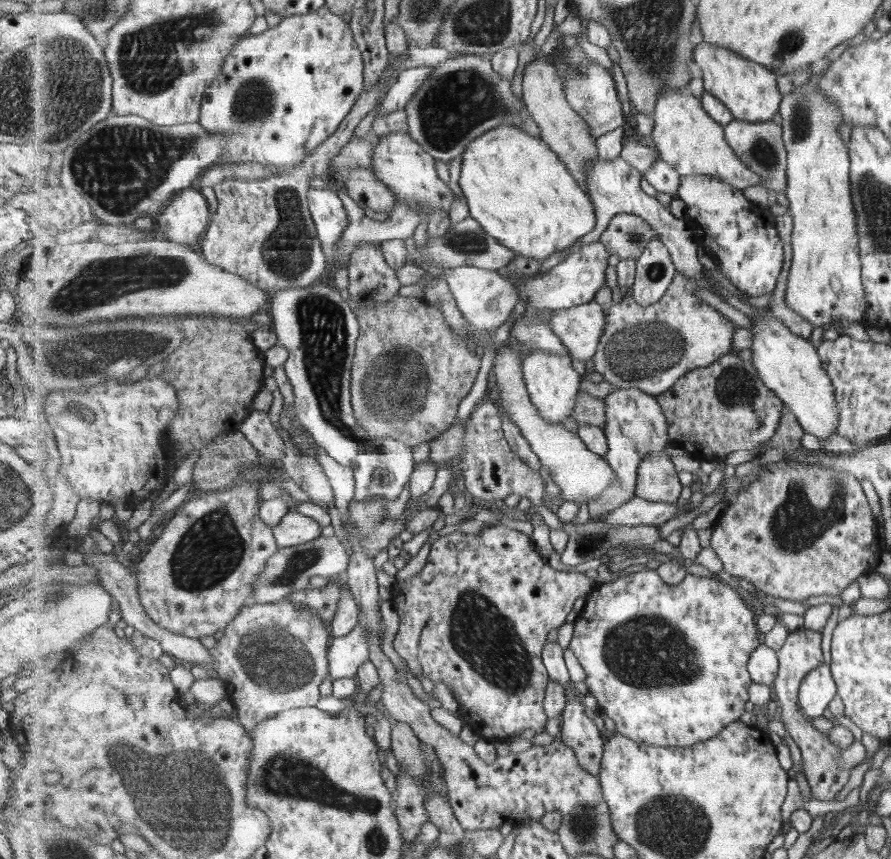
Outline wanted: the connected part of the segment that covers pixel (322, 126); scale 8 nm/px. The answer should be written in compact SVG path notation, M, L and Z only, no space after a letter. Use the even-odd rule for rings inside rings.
M323 6L318 11L309 14L294 14L283 18L280 23L273 28L266 29L258 35L248 35L243 37L237 44L233 44L229 56L225 58L224 68L217 74L213 84L205 90L203 100L201 100L201 118L198 124L205 128L205 132L209 134L223 134L227 140L227 147L224 154L219 158L219 163L259 163L268 168L273 168L279 172L293 172L296 168L306 165L307 157L319 148L323 142L340 130L341 124L348 118L352 109L360 100L365 86L365 63L364 54L360 52L357 46L356 38L353 34L352 26L345 22L342 15L335 14L329 7Z

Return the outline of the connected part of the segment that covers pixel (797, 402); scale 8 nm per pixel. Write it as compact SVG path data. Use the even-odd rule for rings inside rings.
M769 308L754 320L752 326L752 363L757 367L763 383L795 414L807 434L816 436L822 444L824 438L837 433L839 407L832 379L820 359L818 348L811 340L795 334Z

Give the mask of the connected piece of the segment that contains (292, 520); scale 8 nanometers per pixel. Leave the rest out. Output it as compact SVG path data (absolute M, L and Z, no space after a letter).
M294 510L287 513L274 530L280 548L311 542L321 536L321 526L317 520Z

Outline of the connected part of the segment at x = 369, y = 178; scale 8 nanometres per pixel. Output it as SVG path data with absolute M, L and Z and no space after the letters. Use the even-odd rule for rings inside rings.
M351 169L343 185L348 190L349 196L362 209L387 211L397 204L393 191L377 177L374 170Z

